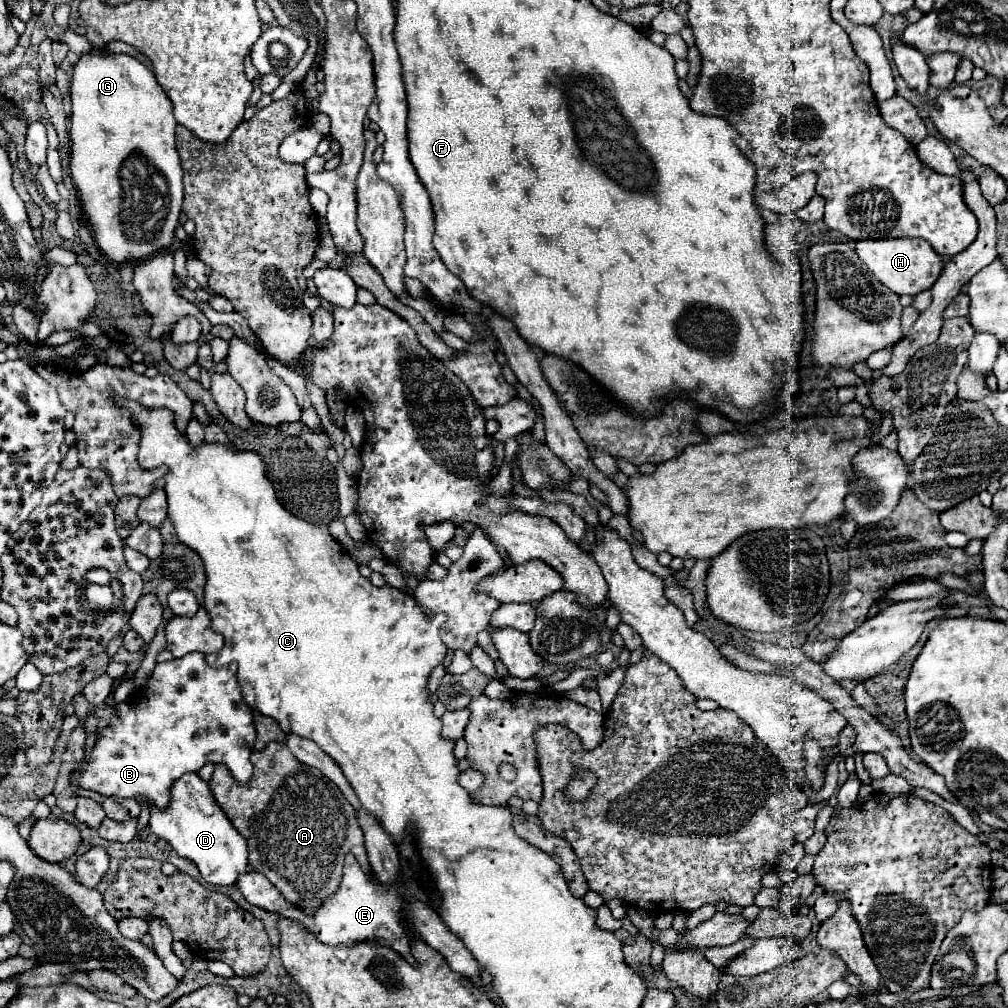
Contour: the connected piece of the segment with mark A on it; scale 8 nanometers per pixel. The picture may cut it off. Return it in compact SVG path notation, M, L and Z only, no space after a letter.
M269 743L263 751L255 751L251 755L251 763L255 767L253 777L247 785L239 787L229 769L225 765L217 765L211 777L211 793L233 827L247 839L249 843L249 865L253 871L267 875L267 879L281 891L281 895L297 905L299 909L313 913L321 907L321 901L337 891L341 881L343 859L351 851L361 867L369 871L369 859L363 845L363 831L357 825L357 813L353 805L345 799L339 787L329 781L315 767L307 767L295 759L295 755L285 747L285 743Z

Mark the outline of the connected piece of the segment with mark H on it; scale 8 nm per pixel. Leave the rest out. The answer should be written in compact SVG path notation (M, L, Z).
M879 239L879 241L855 241L855 251L861 261L873 271L873 275L897 295L917 295L931 289L941 275L941 255L925 243L925 239Z

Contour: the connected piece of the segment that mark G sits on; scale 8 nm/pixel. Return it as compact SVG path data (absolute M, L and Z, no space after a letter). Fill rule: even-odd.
M93 47L91 55L83 55L73 67L71 81L71 179L79 195L81 219L91 227L97 247L113 263L139 263L159 251L171 247L183 203L183 169L175 149L175 127L171 99L157 85L153 73L129 55L101 55L105 47ZM129 165L129 179L119 177L119 169Z

